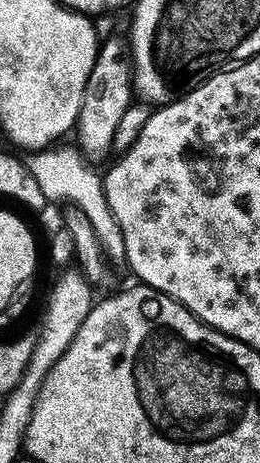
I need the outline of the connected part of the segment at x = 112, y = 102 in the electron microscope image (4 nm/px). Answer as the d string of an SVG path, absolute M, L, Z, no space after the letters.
M105 39L94 63L94 69L87 78L86 95L83 97L82 112L79 113L75 136L81 142L80 150L86 160L105 159L113 151L115 132L123 122L127 109L134 106L133 65L124 42Z

